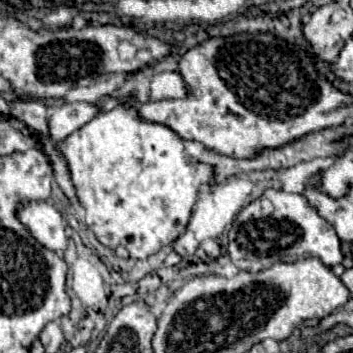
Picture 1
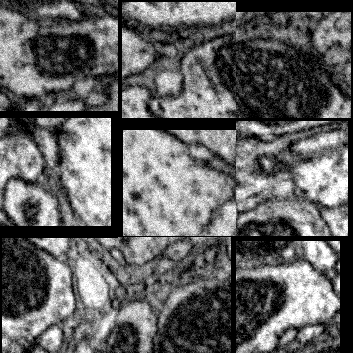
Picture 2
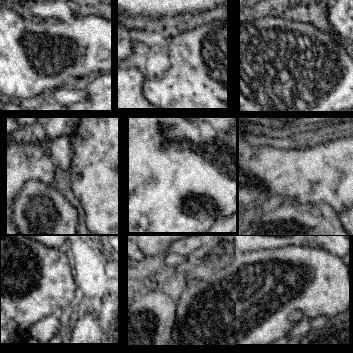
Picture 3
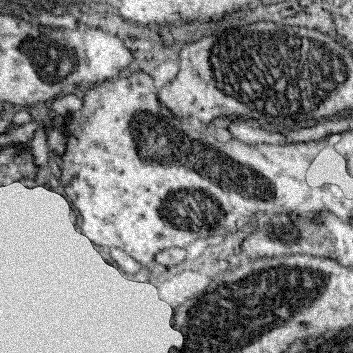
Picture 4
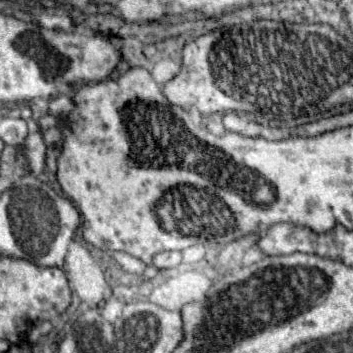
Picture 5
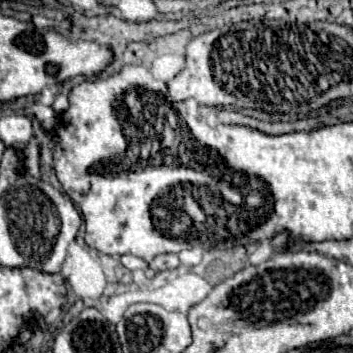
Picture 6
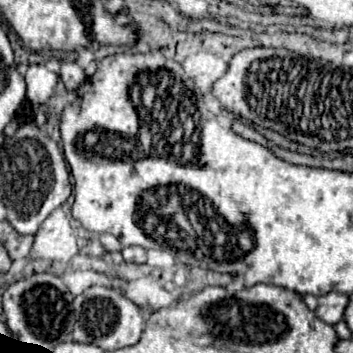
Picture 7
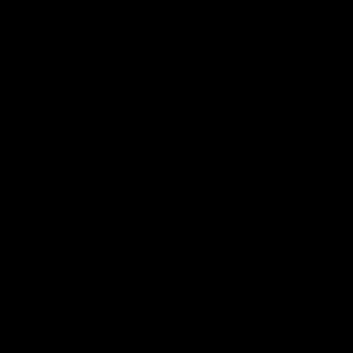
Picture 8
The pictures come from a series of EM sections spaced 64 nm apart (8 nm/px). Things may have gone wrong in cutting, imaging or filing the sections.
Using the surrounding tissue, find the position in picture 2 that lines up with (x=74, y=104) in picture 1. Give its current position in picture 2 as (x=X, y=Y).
(x=73, y=97)

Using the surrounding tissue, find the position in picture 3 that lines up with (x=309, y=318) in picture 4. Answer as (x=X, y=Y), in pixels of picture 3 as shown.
(x=304, y=308)

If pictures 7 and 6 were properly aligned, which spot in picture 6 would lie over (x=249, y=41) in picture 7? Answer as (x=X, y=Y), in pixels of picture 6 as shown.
(x=203, y=25)

